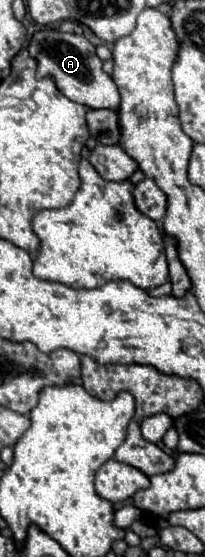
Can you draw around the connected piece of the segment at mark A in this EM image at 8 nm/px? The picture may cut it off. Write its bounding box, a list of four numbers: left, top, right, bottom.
[27,29,119,109]

